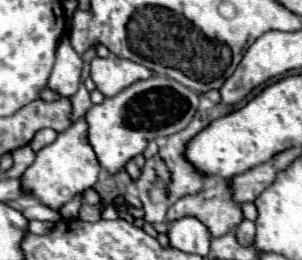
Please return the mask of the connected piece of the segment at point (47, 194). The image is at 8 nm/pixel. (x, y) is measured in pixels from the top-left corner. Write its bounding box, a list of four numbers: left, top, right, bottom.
[22,119,102,209]

